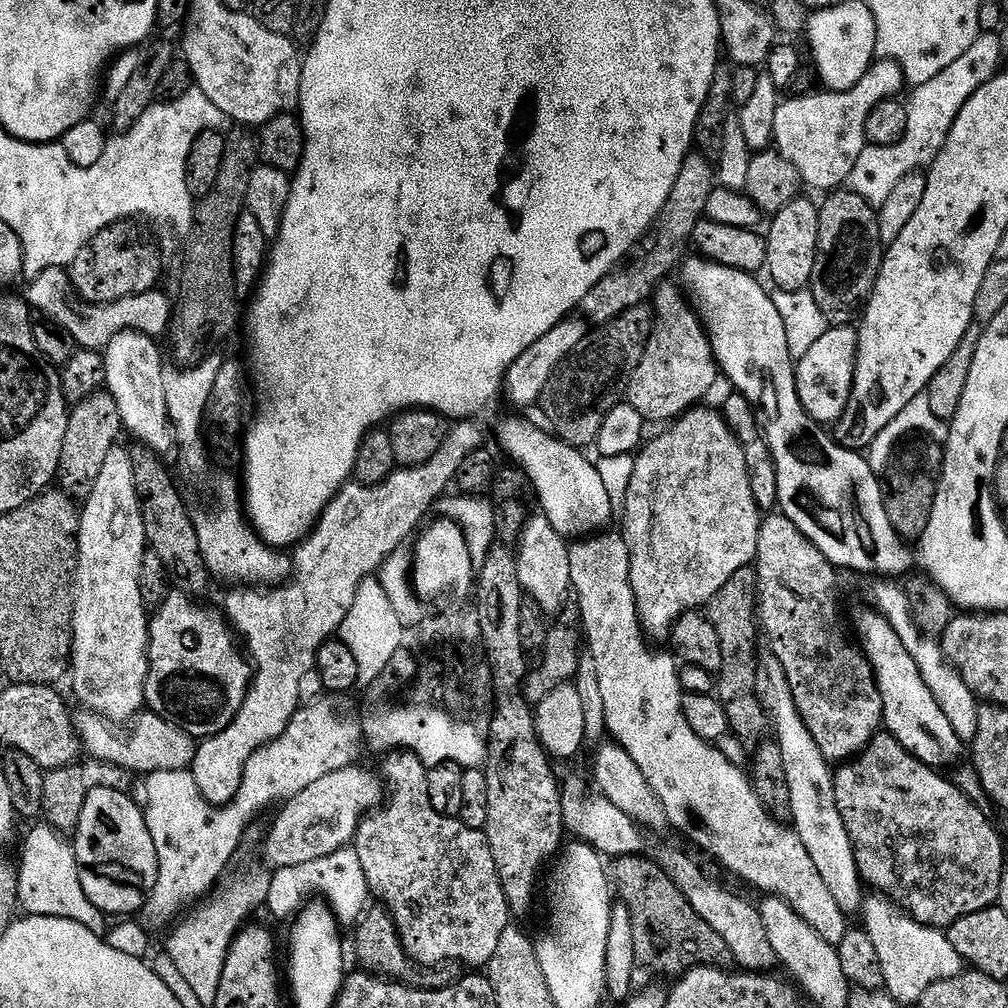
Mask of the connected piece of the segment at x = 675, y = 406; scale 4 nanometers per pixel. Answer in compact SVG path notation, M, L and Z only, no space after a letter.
M672 282L661 284L654 293L652 333L628 381L627 403L632 404L645 421L672 422L703 401L700 399L715 386L716 376L716 356L699 316L677 285L675 288Z

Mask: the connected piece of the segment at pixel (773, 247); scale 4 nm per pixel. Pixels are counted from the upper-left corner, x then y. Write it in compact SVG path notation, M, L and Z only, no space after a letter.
M797 198L791 200L782 210L771 217L772 225L766 231L766 273L781 292L803 292L811 285L814 274L814 262L818 250L818 222L820 209L814 203Z

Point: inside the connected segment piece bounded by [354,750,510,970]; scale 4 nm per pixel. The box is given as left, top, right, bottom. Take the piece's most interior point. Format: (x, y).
(436, 877)

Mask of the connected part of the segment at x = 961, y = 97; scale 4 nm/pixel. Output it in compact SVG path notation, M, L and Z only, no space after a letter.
M995 32L977 36L970 50L966 50L958 62L946 66L946 70L942 70L942 74L935 78L930 78L930 82L915 85L911 89L912 97L906 100L906 134L897 144L885 148L868 146L862 154L858 154L858 162L854 162L854 170L847 178L851 191L858 193L867 204L879 206L886 198L890 198L894 186L898 186L902 178L931 165L936 155L943 150L962 106L966 106L970 97L1001 71L1000 38Z

